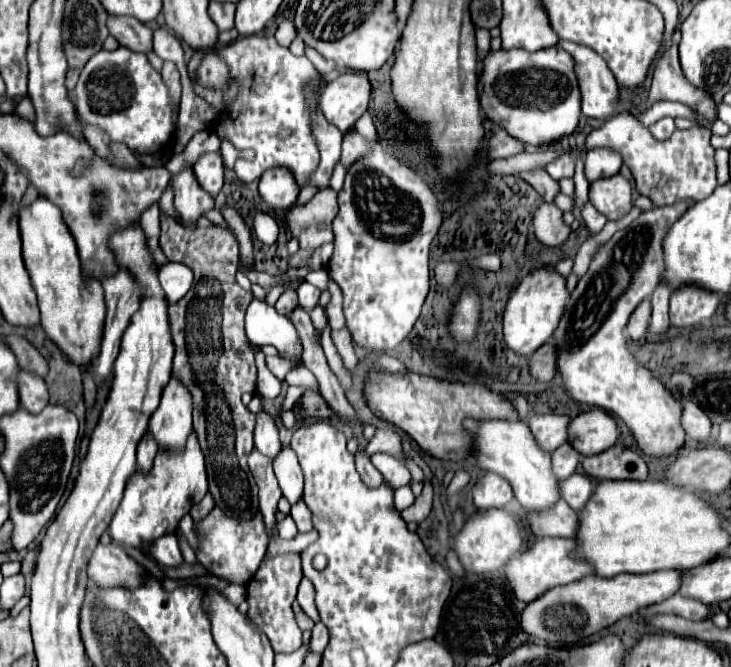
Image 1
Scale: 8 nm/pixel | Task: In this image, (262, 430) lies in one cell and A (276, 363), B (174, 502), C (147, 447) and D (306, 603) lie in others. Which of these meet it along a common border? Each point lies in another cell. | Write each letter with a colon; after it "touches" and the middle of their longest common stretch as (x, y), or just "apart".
A: apart
B: apart
C: apart
D: apart

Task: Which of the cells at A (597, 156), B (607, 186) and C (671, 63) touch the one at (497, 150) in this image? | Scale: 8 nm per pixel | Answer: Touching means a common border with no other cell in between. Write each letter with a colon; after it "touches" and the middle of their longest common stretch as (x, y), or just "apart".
A: apart
B: apart
C: apart

